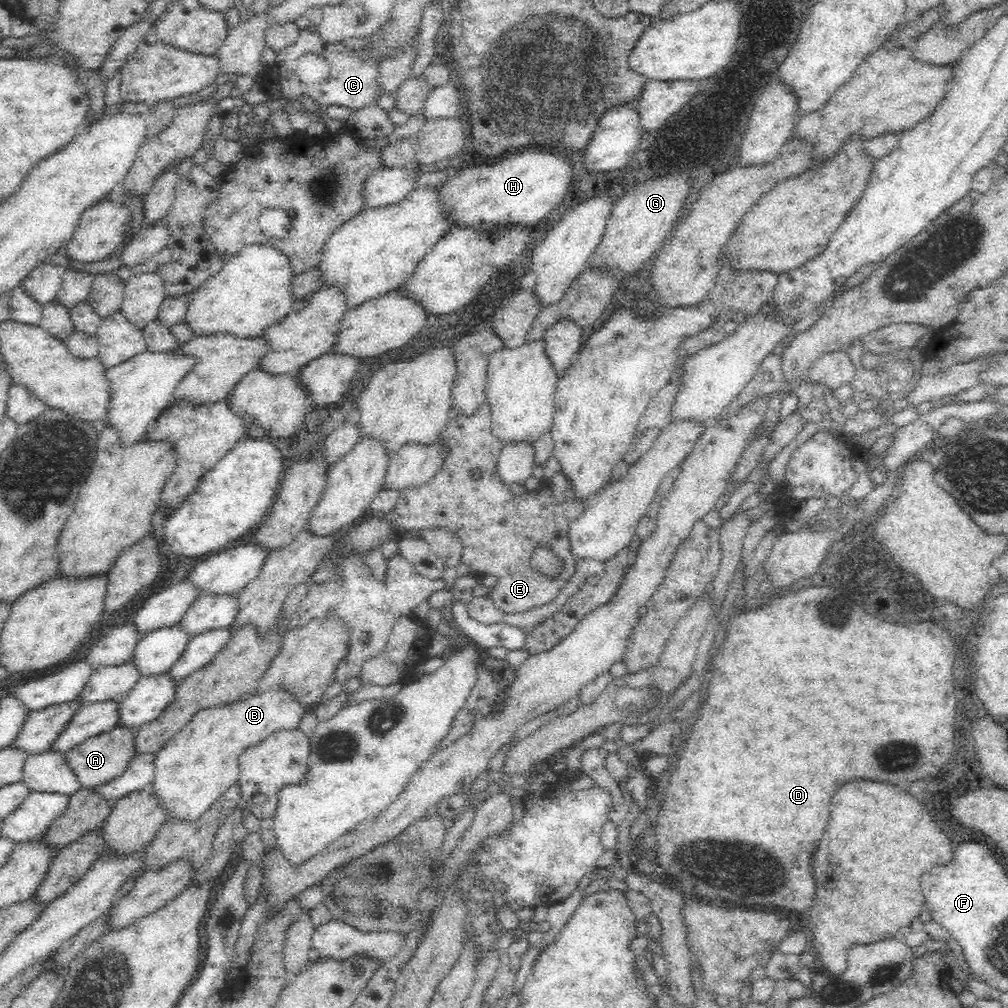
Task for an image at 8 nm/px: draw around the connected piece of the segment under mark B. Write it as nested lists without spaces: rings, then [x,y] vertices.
[[[284,687],[260,691],[256,688],[249,693],[242,693],[235,701],[210,705],[200,709],[188,724],[173,736],[156,753],[156,770],[151,783],[152,790],[159,796],[160,803],[164,803],[170,811],[170,816],[178,819],[197,819],[201,817],[220,796],[230,788],[232,784],[238,783],[239,779],[239,758],[240,755],[253,744],[264,740],[265,736],[272,732],[286,728],[297,729],[300,720],[304,718],[310,705],[302,703],[298,699],[298,693]]]

